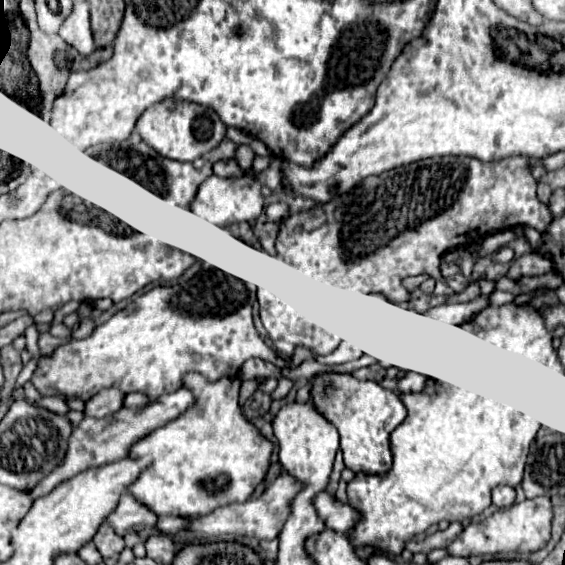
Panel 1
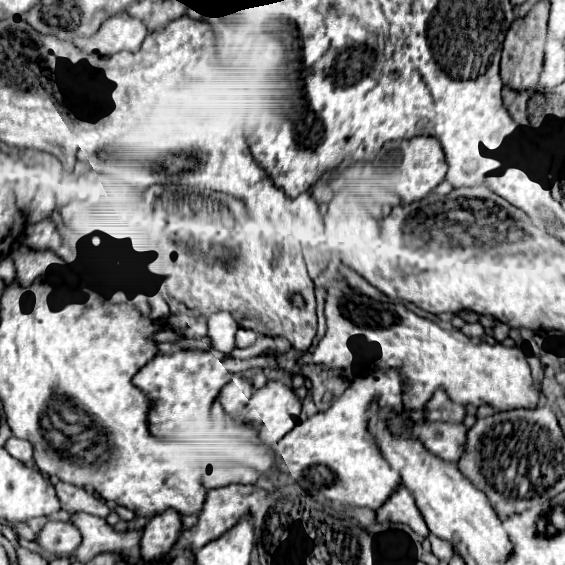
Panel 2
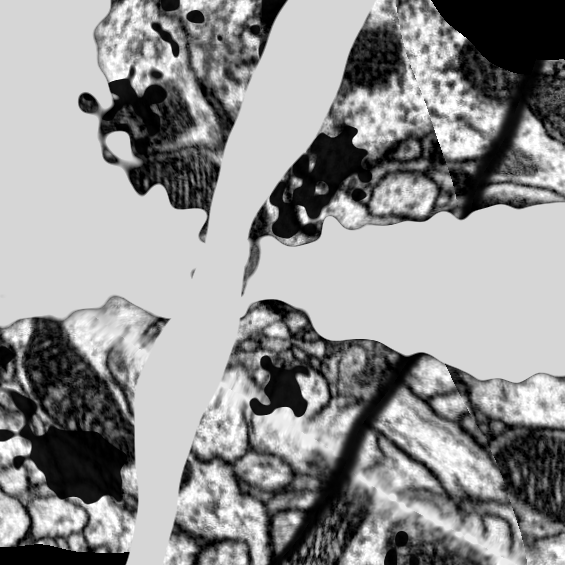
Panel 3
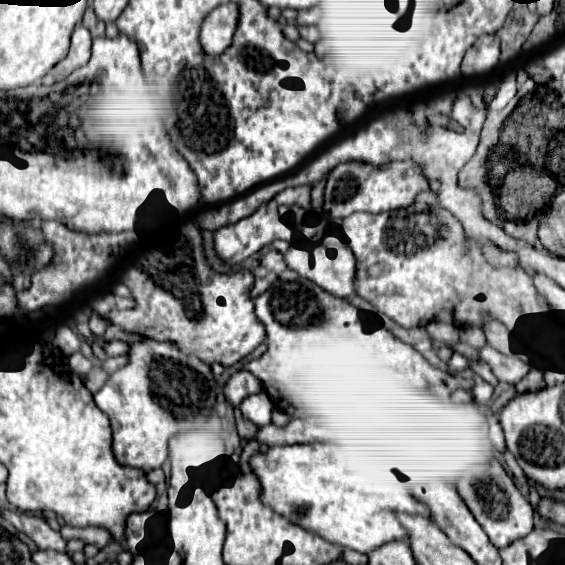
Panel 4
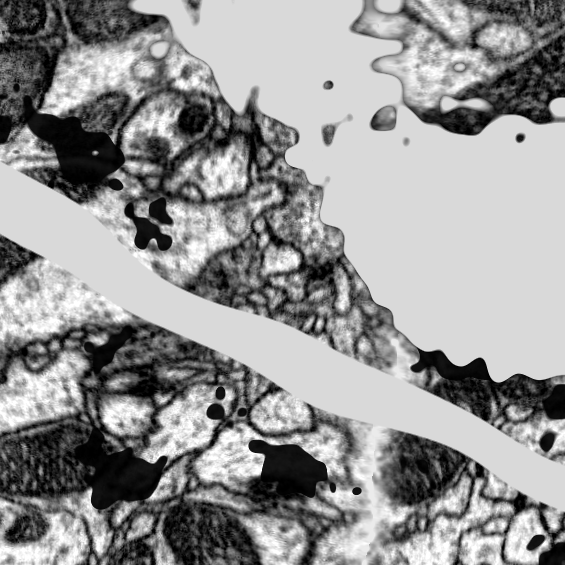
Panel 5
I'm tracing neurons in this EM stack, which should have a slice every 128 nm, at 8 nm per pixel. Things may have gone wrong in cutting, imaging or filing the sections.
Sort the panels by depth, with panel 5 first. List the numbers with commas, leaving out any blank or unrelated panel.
5, 3, 2, 1, 4

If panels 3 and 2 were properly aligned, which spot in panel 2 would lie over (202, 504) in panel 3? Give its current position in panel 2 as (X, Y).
(156, 482)

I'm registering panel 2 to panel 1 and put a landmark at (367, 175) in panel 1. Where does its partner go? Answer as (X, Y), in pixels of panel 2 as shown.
(239, 211)

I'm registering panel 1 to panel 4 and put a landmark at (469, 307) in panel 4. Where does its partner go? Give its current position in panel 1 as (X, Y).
(52, 278)

